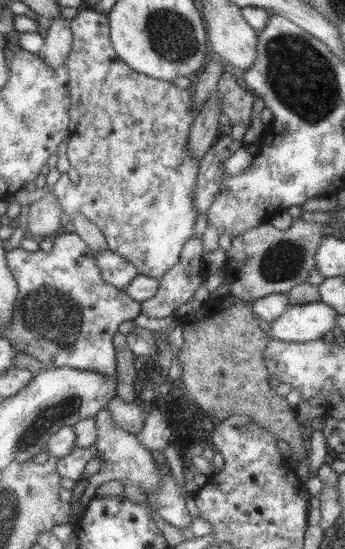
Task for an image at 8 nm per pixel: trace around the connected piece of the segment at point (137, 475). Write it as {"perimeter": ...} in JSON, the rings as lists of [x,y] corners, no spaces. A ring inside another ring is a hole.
{"perimeter":[[[106,406],[101,407],[93,418],[95,419],[97,431],[97,440],[94,445],[97,447],[96,455],[101,461],[101,466],[98,473],[94,473],[94,475],[89,477],[83,495],[76,503],[71,504],[70,516],[68,516],[67,521],[68,526],[74,525],[76,527],[86,505],[95,496],[97,489],[104,483],[113,480],[126,480],[131,482],[132,485],[136,485],[139,489],[142,489],[144,494],[156,493],[158,491],[158,485],[160,485],[160,477],[162,477],[158,474],[158,465],[156,465],[152,456],[150,456],[150,452],[139,442],[137,436],[120,429],[117,423],[114,423],[111,411]],[[72,514],[76,514],[76,517],[71,517]]]}

